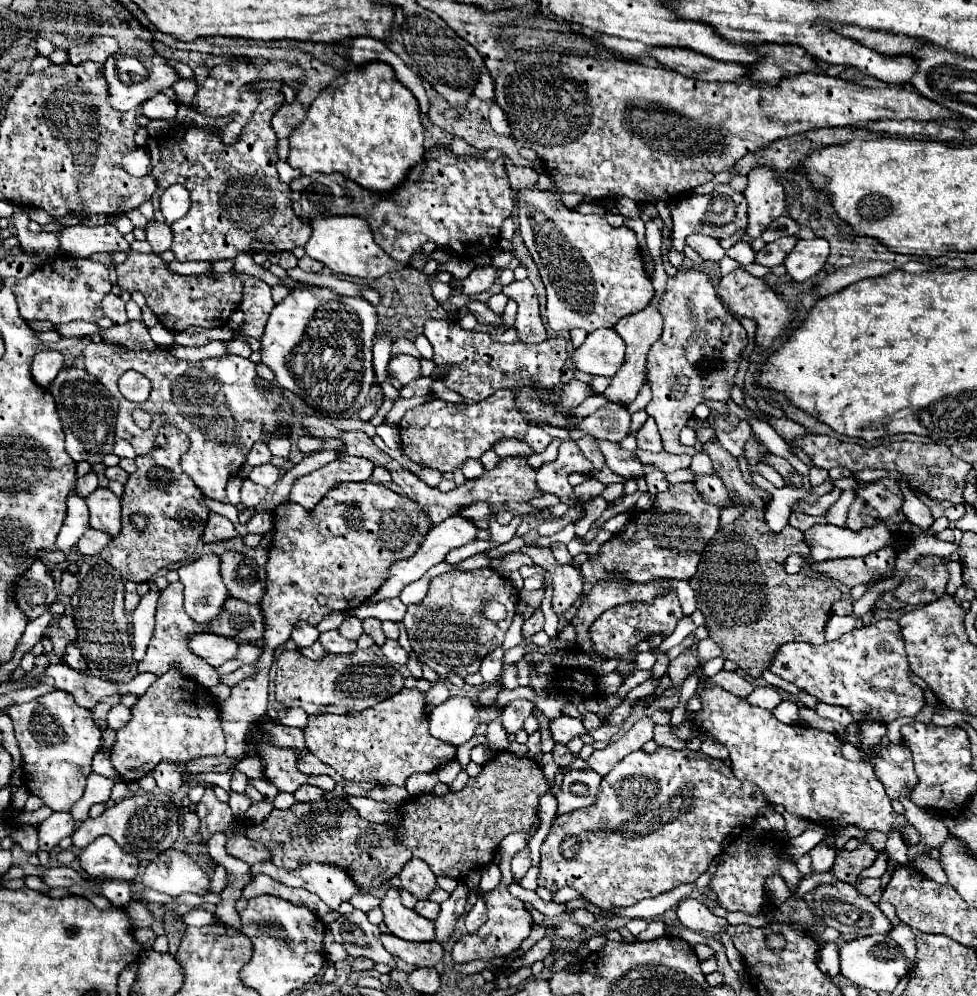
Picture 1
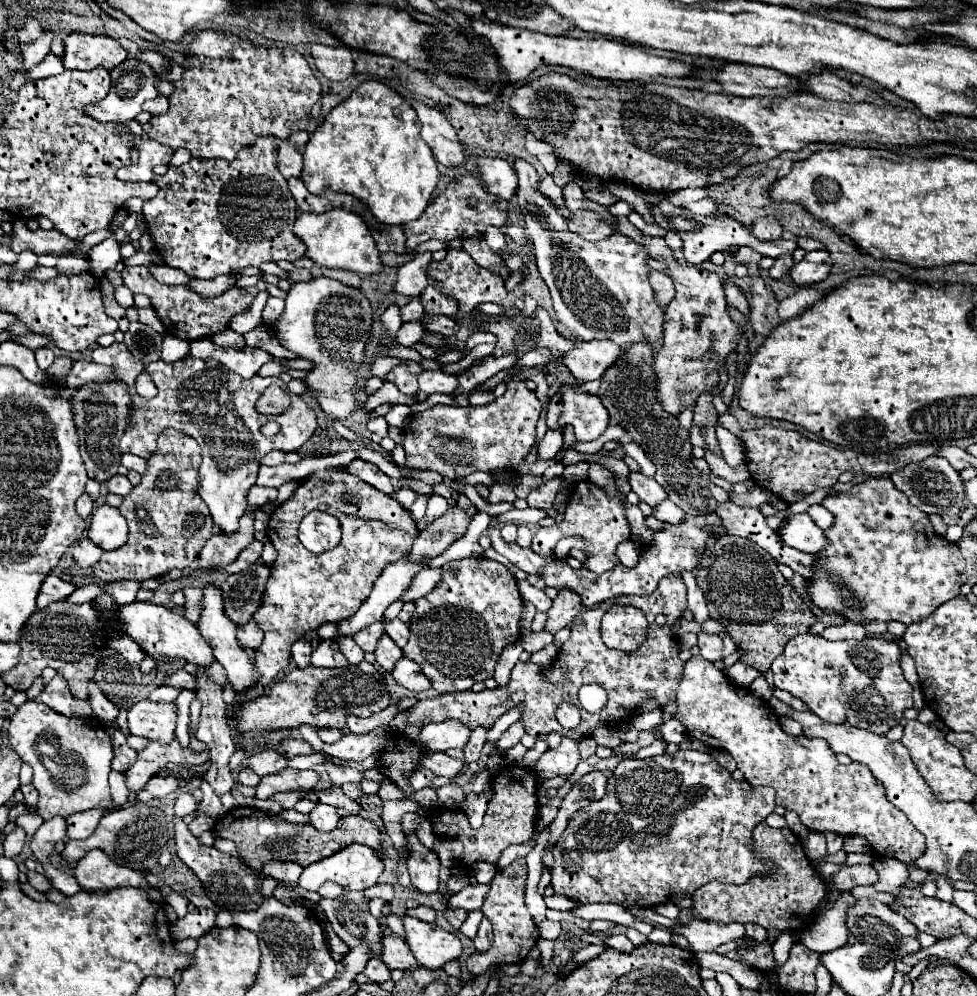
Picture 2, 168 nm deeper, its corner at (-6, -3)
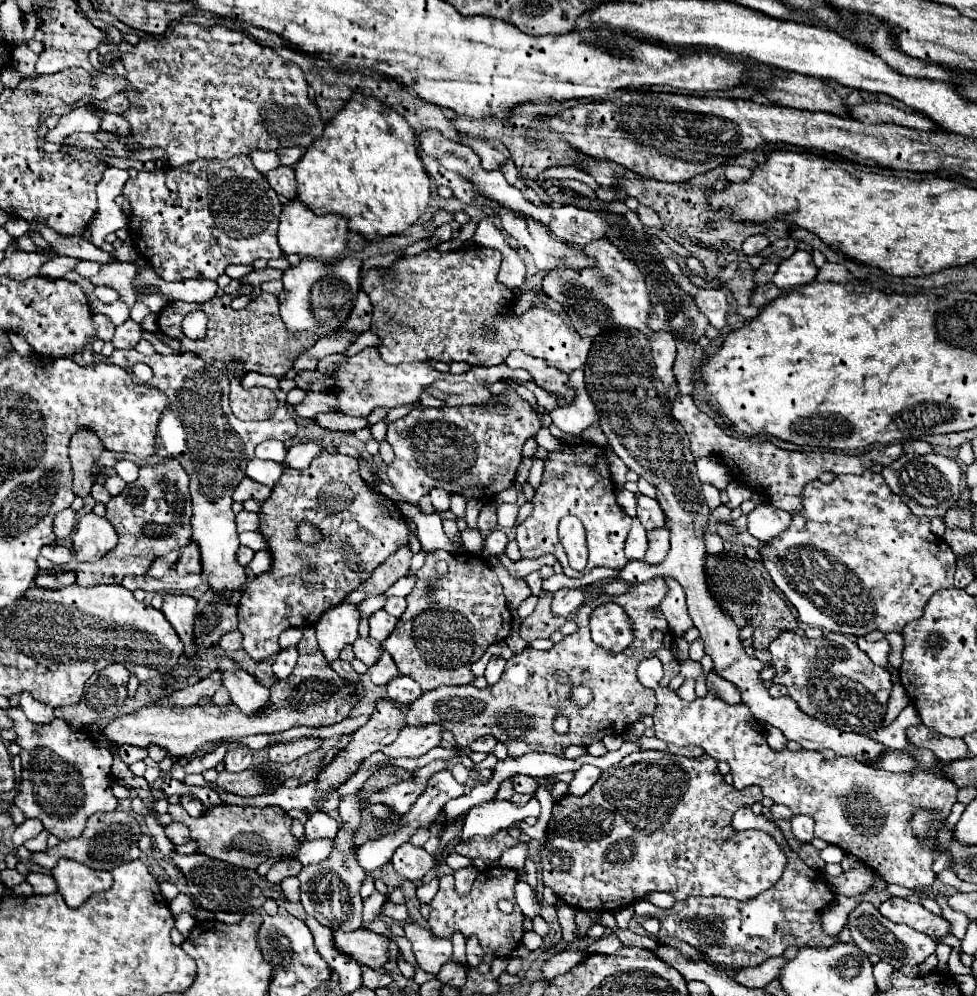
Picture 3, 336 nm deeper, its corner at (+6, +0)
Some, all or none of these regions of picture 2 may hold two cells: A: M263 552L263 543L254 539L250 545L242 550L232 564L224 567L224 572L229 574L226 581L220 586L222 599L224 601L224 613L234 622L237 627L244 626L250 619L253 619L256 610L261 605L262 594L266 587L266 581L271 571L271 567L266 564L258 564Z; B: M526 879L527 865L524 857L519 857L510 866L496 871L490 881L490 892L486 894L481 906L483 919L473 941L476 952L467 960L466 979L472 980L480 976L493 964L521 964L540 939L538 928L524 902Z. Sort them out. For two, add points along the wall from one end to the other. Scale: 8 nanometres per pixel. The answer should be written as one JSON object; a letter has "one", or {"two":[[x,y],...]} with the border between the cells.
{"A":{"two":[[257,563],[253,563],[244,571],[229,575]]},"B":{"two":[[483,918],[491,924],[492,942],[491,946],[485,951],[476,952]]}}

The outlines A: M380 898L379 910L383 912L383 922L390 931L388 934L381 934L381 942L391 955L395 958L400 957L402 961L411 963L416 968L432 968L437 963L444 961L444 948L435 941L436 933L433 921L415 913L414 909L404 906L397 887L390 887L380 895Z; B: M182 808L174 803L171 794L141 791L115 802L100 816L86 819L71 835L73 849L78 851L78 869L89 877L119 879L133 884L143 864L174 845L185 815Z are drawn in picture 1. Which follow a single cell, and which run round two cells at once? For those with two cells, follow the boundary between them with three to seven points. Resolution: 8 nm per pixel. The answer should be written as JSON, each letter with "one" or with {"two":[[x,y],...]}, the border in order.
{"A":{"two":[[389,933],[409,941],[434,941]]},"B":{"two":[[78,851],[101,834],[107,834],[128,853],[133,854],[143,863]]}}

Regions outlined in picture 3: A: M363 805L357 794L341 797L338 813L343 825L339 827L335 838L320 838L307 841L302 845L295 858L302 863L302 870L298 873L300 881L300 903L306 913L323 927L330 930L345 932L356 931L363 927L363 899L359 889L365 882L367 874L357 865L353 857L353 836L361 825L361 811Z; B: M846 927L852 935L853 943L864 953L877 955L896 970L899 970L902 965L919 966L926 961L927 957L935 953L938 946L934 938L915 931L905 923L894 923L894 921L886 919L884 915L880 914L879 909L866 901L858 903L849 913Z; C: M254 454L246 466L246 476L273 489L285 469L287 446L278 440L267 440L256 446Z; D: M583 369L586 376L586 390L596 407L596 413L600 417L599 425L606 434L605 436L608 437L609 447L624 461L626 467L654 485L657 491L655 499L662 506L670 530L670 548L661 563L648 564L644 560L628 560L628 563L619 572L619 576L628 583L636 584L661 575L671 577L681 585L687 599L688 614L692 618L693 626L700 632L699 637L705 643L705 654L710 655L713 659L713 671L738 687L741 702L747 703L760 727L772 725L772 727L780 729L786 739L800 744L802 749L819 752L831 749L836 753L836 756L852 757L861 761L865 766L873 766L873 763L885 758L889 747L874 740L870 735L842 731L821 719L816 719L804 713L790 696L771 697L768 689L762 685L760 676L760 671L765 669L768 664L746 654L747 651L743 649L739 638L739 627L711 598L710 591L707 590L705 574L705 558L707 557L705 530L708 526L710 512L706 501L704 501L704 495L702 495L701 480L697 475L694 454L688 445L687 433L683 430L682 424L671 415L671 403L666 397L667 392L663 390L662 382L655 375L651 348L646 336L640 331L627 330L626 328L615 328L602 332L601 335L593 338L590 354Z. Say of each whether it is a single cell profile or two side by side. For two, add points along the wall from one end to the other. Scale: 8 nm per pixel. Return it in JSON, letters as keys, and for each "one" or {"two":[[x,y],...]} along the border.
{"A":{"two":[[335,838],[335,845],[329,857],[324,861],[303,866]]},"B":"one","C":{"two":[[255,458],[273,460],[284,464]]},"D":"one"}

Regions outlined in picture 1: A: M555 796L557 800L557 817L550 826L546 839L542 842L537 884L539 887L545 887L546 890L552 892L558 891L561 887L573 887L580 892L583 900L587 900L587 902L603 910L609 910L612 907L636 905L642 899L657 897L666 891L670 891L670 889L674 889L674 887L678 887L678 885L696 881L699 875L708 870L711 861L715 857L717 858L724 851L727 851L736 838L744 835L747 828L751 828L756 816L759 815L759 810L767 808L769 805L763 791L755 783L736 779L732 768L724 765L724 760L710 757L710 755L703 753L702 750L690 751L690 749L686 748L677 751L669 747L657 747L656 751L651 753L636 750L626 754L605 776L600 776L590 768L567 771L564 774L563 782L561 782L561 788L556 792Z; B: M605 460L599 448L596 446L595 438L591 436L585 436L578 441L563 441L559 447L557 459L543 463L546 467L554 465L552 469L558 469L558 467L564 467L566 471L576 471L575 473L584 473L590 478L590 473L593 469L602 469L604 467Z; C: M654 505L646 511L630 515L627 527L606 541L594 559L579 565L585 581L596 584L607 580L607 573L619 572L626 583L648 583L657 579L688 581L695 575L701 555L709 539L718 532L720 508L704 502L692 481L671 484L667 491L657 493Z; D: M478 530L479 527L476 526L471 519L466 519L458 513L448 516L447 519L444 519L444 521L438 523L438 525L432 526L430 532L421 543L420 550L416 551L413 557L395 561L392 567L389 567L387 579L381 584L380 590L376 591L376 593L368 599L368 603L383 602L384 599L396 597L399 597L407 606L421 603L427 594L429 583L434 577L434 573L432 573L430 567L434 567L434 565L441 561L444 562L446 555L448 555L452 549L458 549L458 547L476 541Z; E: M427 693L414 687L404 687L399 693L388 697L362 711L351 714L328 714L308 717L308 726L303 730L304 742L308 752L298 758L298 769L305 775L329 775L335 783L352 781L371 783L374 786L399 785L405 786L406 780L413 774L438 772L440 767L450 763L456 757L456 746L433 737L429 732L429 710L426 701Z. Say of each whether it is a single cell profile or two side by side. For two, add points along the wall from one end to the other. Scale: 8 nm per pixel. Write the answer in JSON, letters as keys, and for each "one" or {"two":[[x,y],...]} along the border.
{"A":{"two":[[602,776],[595,800],[591,804],[557,815]]},"B":{"two":[[577,442],[581,452],[595,467]]},"C":"one","D":{"two":[[430,569],[416,580],[410,582],[399,593],[399,596]]},"E":{"two":[[308,752],[312,752],[321,761],[330,765],[343,779]]}}

